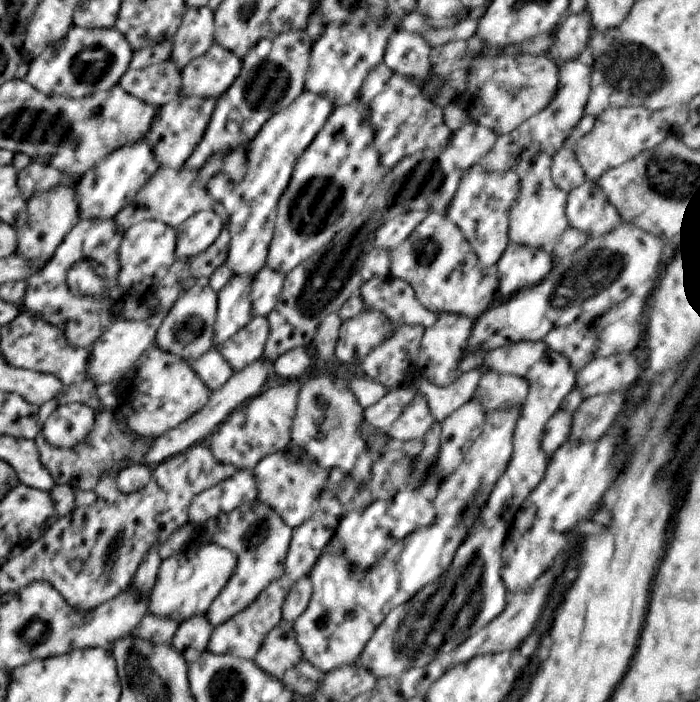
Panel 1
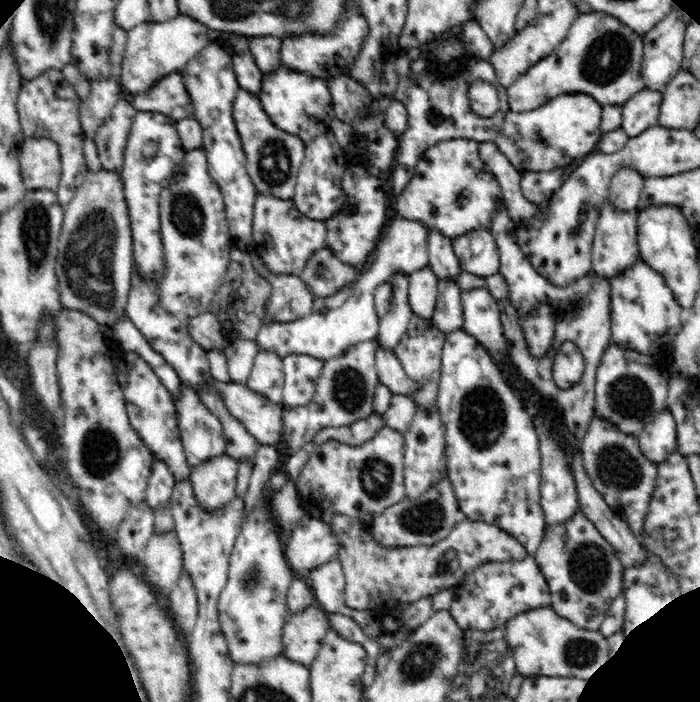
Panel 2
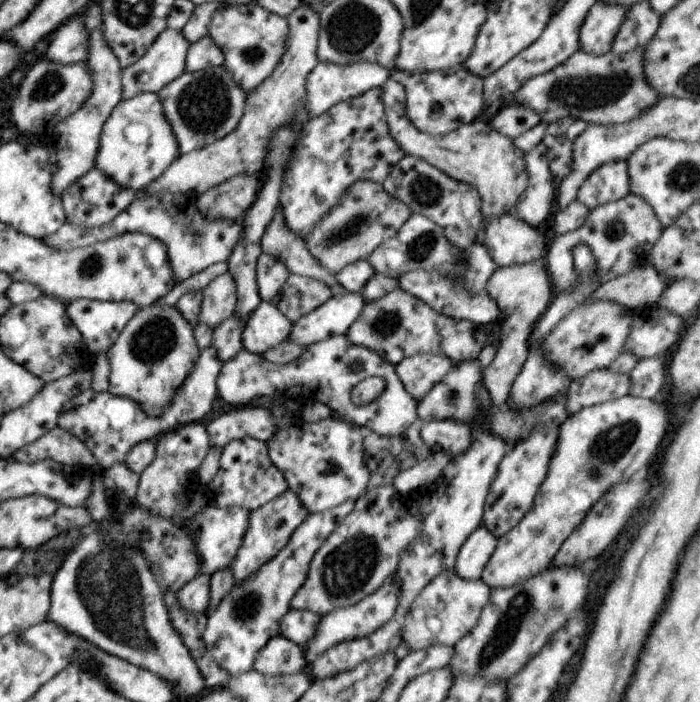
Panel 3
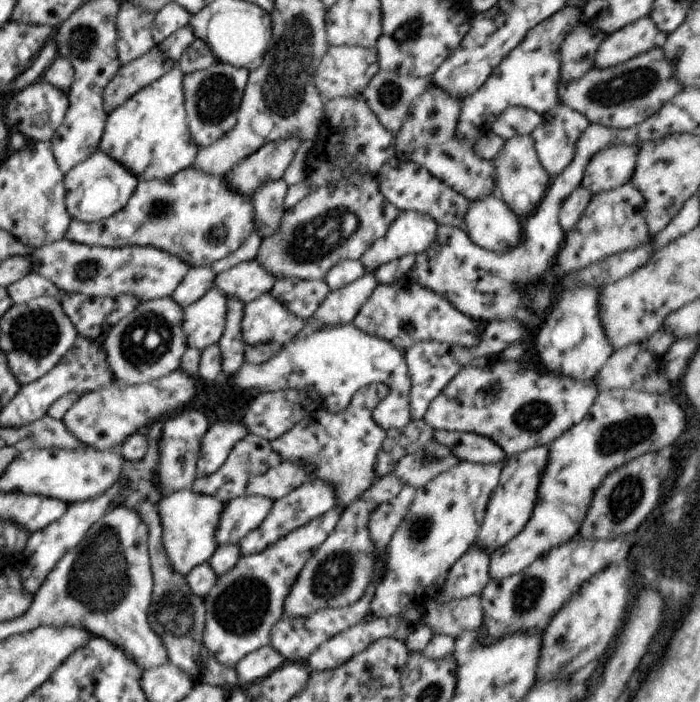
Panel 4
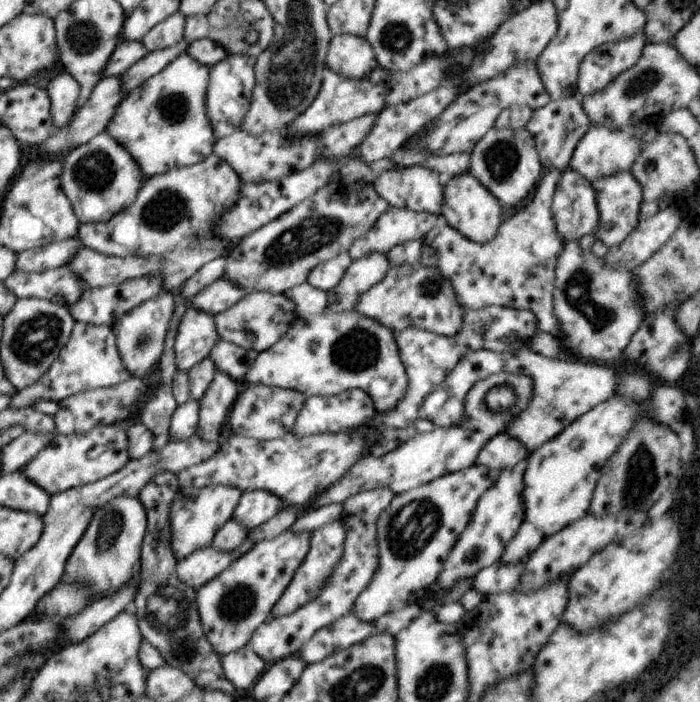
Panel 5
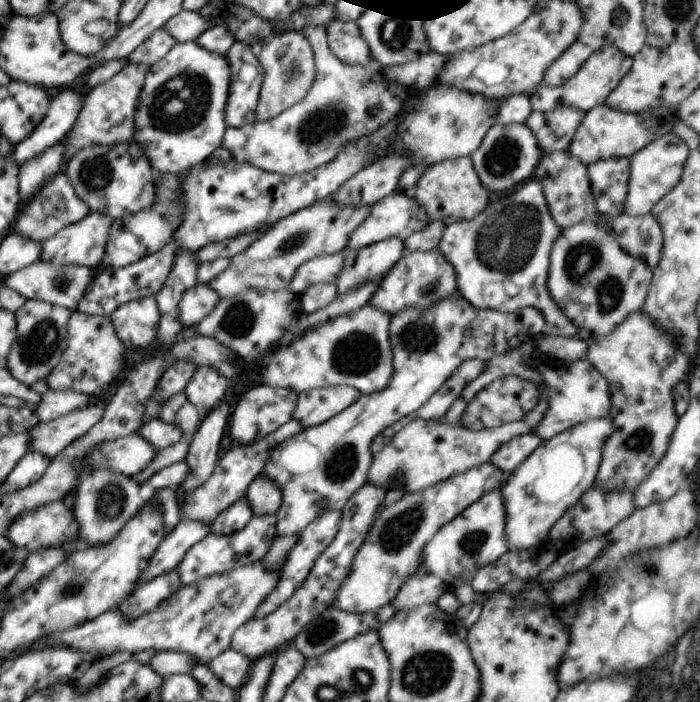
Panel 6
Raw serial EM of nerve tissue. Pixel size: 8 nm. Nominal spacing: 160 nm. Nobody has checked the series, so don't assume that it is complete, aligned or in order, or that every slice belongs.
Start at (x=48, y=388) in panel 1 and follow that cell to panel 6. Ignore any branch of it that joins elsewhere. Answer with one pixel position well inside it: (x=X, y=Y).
(x=2, y=325)

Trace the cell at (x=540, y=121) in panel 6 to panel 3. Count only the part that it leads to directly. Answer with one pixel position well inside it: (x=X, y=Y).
(x=560, y=135)

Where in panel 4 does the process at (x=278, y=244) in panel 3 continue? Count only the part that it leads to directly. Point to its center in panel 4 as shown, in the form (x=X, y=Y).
(x=268, y=203)

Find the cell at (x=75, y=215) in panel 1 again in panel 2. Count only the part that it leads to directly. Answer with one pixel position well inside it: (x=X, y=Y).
(x=664, y=244)

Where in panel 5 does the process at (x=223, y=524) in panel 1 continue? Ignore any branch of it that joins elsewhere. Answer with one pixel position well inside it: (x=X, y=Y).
(x=445, y=451)

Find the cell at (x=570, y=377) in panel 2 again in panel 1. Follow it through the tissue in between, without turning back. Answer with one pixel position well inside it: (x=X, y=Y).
(x=252, y=205)

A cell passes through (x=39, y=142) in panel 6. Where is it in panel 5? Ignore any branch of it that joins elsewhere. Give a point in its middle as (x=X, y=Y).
(x=64, y=91)

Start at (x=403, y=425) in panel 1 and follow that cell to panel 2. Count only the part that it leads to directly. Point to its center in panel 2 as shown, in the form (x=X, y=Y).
(x=240, y=354)

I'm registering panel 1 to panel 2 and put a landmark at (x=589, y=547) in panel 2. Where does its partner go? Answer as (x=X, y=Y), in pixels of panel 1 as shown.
(x=341, y=42)

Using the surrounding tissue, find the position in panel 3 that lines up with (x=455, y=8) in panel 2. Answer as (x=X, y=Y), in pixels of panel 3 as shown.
(x=22, y=497)

